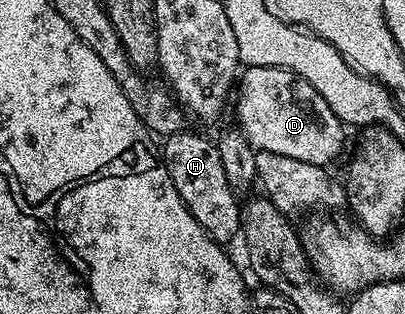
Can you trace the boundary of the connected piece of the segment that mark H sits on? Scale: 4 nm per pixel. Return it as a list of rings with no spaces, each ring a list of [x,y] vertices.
[[[183,128],[176,134],[165,135],[160,146],[160,157],[166,163],[168,176],[172,176],[172,184],[176,192],[180,192],[180,200],[192,212],[196,224],[208,232],[213,242],[227,244],[239,237],[242,229],[240,202],[237,202],[235,190],[228,184],[228,176],[224,176],[224,164],[220,160],[220,152],[213,141],[210,142],[202,134],[193,134],[189,128]]]

